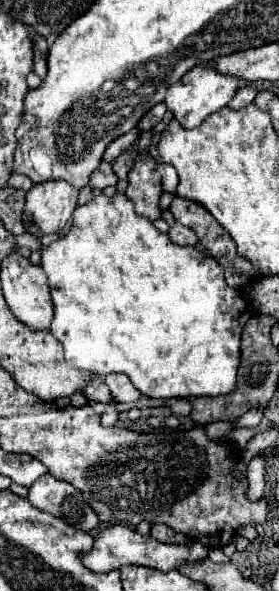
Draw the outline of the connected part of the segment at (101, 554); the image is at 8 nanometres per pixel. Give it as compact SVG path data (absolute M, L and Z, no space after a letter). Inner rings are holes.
M111 525L109 529L99 531L95 535L95 547L87 555L83 555L83 563L93 571L101 571L101 573L119 569L123 565L143 565L159 571L173 571L179 569L181 565L197 563L203 559L207 559L207 547L199 541L193 541L193 545L167 545L167 543L159 543L153 537L143 537L137 531L129 529L127 525Z

